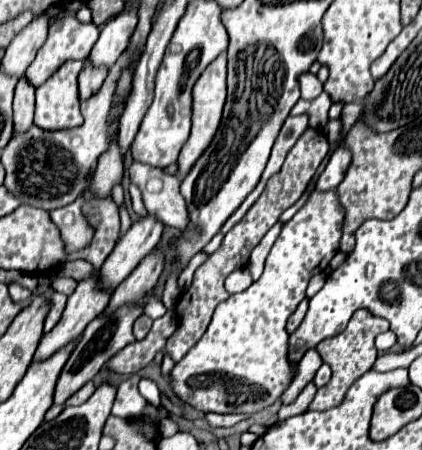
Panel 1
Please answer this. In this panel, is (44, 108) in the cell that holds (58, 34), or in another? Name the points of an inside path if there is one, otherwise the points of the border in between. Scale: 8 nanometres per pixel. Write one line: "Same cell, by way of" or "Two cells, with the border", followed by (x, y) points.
Two cells, with the border (36, 88), (47, 81), (63, 63), (70, 60), (86, 61)

